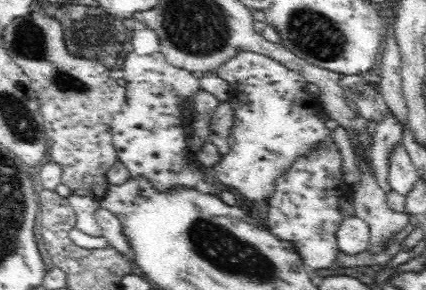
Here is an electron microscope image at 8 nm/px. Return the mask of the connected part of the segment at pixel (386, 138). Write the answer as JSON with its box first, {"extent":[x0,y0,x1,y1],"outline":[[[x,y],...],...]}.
{"extent":[369,109,404,193],"outline":[[[386,109],[383,111],[382,119],[376,122],[375,133],[371,139],[369,151],[371,169],[375,174],[377,184],[390,193],[392,190],[387,183],[387,157],[391,147],[403,138],[404,124],[398,120],[396,114]]]}

